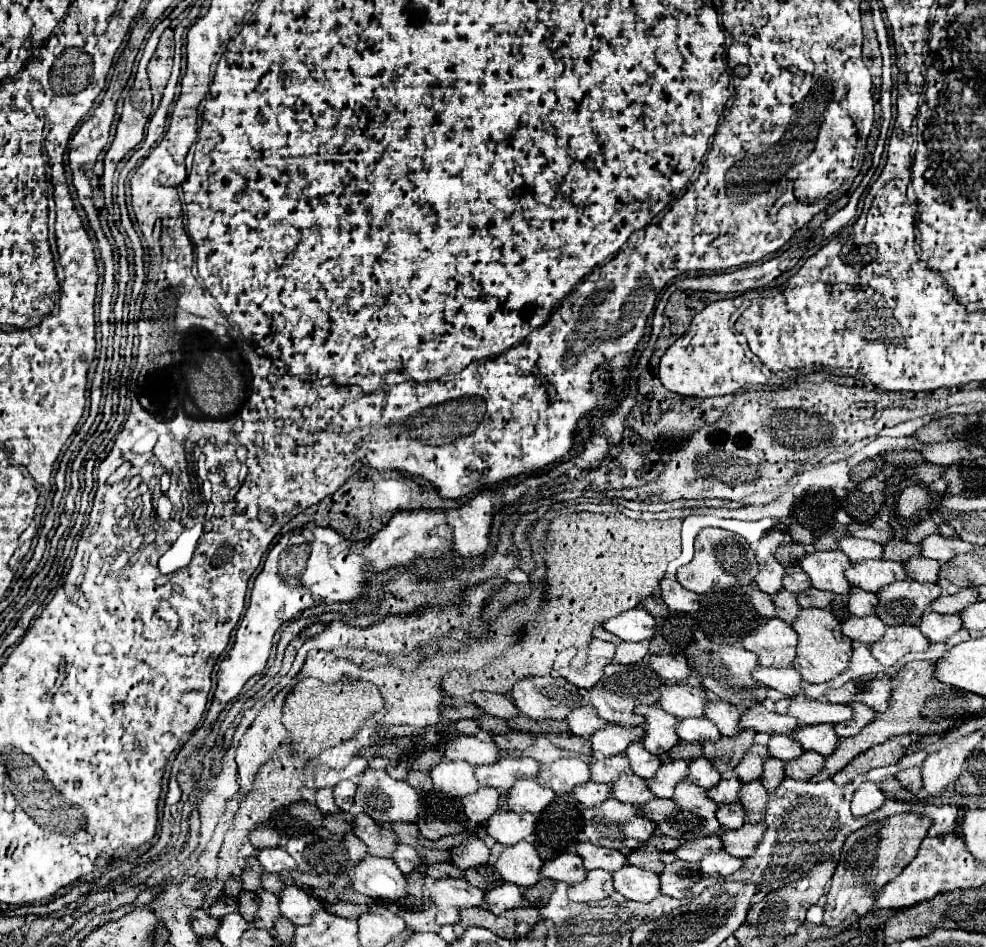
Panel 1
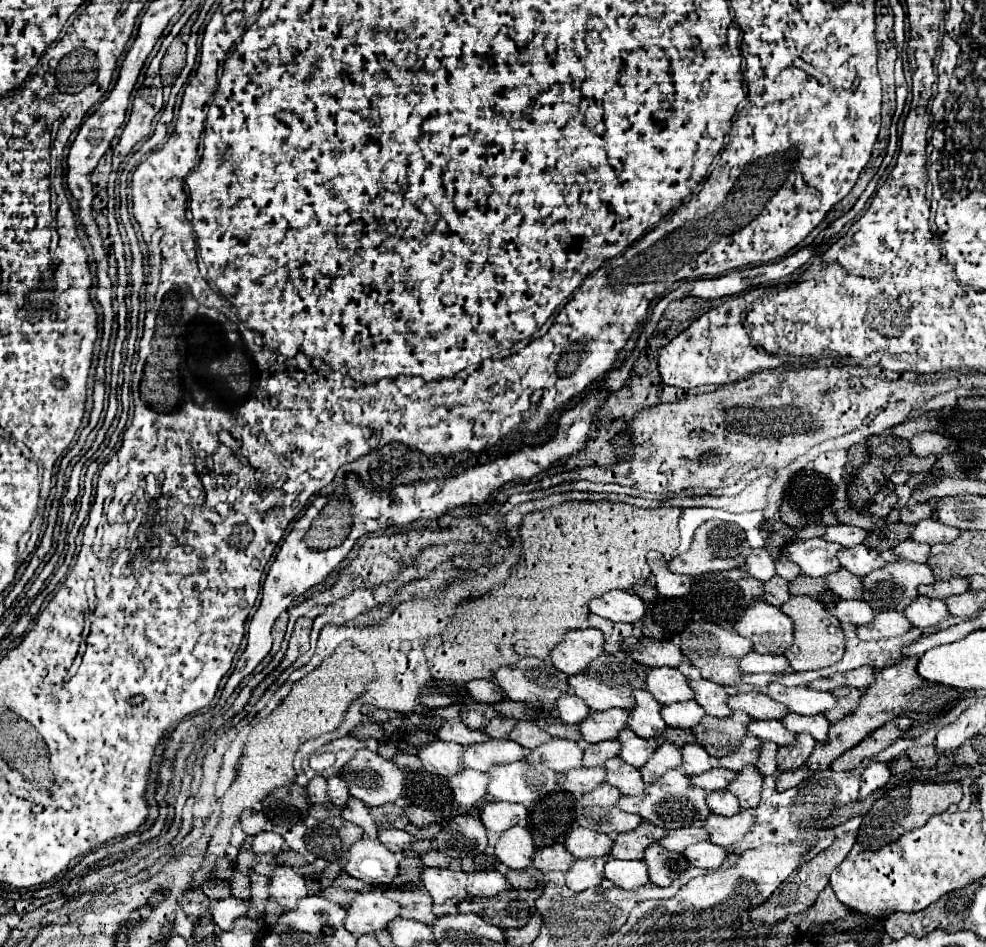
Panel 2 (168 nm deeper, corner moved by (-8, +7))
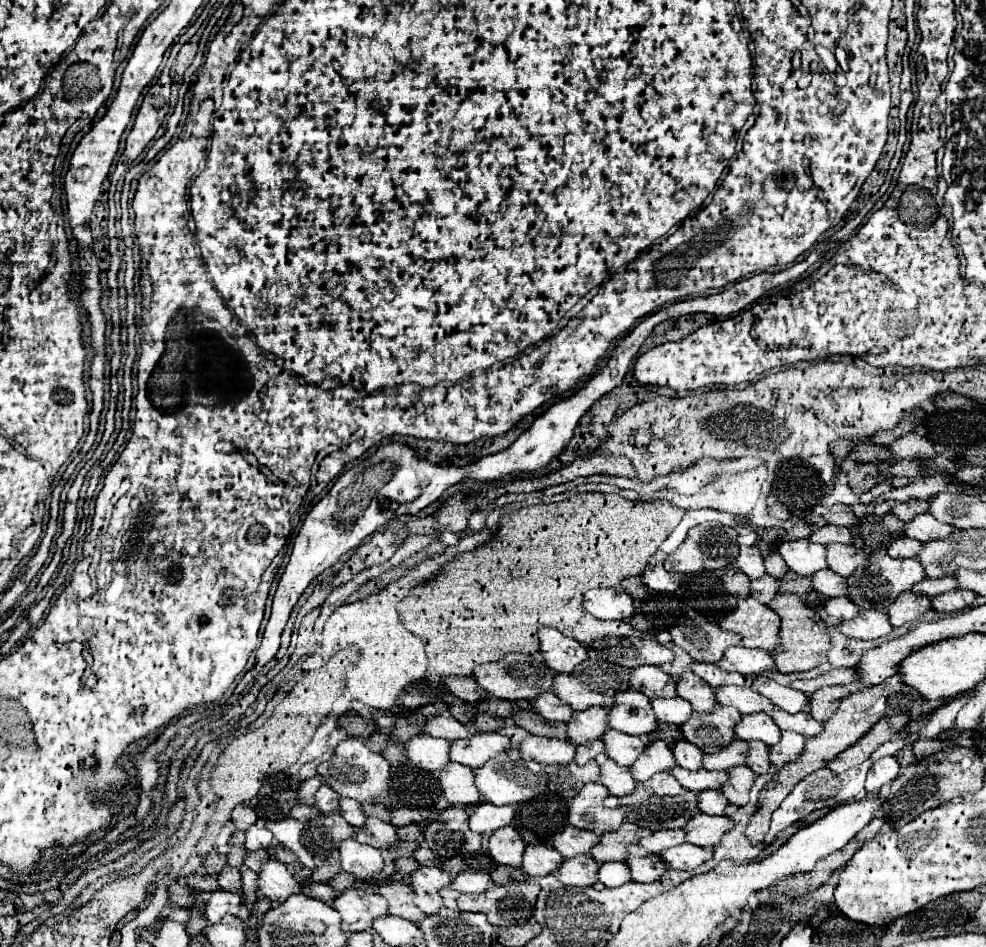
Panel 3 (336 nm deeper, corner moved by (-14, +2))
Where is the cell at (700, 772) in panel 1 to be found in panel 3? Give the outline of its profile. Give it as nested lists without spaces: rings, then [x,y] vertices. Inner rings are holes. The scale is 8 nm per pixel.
[[[682,740],[682,742],[676,742],[674,746],[674,756],[676,756],[676,762],[678,766],[686,768],[686,770],[702,770],[702,758],[704,758],[704,752],[698,750],[698,746]]]

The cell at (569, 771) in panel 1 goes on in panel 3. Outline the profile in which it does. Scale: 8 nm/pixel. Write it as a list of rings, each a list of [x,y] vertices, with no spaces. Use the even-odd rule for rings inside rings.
[[[530,736],[520,746],[520,754],[526,760],[534,760],[540,764],[570,764],[576,756],[576,746],[558,738],[542,738]]]

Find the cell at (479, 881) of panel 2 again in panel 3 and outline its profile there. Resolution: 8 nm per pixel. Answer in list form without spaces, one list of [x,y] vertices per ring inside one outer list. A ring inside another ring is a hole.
[[[462,872],[454,878],[452,888],[466,894],[484,894],[494,886],[494,880],[486,872]]]

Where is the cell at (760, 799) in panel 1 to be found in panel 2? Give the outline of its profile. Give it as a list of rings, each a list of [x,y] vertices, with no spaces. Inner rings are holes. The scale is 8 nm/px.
[[[744,765],[744,769],[736,773],[732,785],[728,785],[728,791],[738,797],[740,807],[744,809],[754,809],[758,805],[760,789],[762,789],[762,775],[754,765]]]

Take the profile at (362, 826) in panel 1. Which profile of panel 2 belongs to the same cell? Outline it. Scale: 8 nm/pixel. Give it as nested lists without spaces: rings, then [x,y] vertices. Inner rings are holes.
[[[350,797],[350,799],[346,801],[346,805],[342,807],[342,813],[340,813],[340,815],[342,815],[346,821],[356,823],[358,827],[362,827],[364,833],[366,833],[370,839],[376,839],[376,825],[374,825],[374,819],[370,817],[368,807],[366,807],[362,801]]]

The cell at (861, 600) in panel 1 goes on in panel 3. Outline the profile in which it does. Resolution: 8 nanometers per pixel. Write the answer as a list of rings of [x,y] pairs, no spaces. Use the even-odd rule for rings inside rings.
[[[820,570],[816,576],[812,576],[812,582],[824,596],[846,596],[846,578],[832,570]]]

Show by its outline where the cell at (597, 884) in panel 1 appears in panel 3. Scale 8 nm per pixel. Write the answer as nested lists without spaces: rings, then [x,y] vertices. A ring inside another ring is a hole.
[[[592,856],[568,858],[556,872],[556,878],[566,886],[592,886],[598,882],[598,862]]]

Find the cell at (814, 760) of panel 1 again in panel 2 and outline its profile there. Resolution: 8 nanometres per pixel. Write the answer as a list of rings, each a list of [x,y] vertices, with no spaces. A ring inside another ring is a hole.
[[[798,733],[798,735],[796,735],[796,743],[778,747],[778,753],[776,753],[778,773],[802,767],[802,763],[804,763],[804,761],[808,759],[808,755],[812,753],[814,745],[816,745],[816,741],[814,741],[812,735],[808,735],[808,733]]]

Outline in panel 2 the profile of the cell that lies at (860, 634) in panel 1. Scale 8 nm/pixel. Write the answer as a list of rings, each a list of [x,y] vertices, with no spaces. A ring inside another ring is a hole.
[[[840,599],[832,611],[840,623],[852,623],[852,625],[868,625],[874,619],[874,611],[866,601],[844,601]]]

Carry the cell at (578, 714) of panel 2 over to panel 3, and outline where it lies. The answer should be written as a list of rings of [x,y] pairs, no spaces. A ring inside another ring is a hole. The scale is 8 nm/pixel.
[[[554,692],[540,694],[538,698],[534,698],[532,704],[534,710],[548,722],[570,722],[570,718],[574,716],[574,710],[566,702],[560,702]]]

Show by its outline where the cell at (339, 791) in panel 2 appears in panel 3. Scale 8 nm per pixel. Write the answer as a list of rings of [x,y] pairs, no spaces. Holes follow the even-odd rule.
[[[322,782],[316,798],[316,808],[320,812],[334,812],[338,810],[338,806],[340,806],[340,796],[330,786],[326,786],[326,782]]]

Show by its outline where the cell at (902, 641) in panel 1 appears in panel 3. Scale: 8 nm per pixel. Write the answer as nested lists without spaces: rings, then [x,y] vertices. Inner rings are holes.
[[[870,608],[870,610],[862,610],[862,614],[858,614],[858,618],[850,620],[850,622],[842,622],[840,630],[842,630],[842,634],[846,634],[850,638],[872,640],[872,638],[888,636],[892,632],[892,624],[890,624],[886,612]]]

